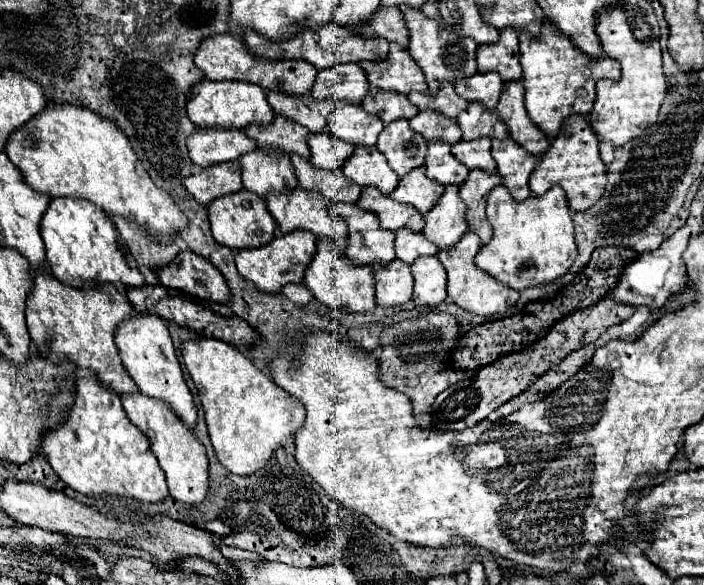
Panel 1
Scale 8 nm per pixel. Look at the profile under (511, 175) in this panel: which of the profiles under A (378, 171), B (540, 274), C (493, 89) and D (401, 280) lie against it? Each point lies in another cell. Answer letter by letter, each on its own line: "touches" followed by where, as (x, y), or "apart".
A: apart
B: touches (512, 196)
C: apart
D: apart

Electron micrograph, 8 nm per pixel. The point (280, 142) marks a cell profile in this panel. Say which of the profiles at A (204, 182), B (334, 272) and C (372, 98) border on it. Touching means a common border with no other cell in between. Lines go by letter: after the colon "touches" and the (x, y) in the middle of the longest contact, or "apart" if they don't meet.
A: apart
B: apart
C: apart

